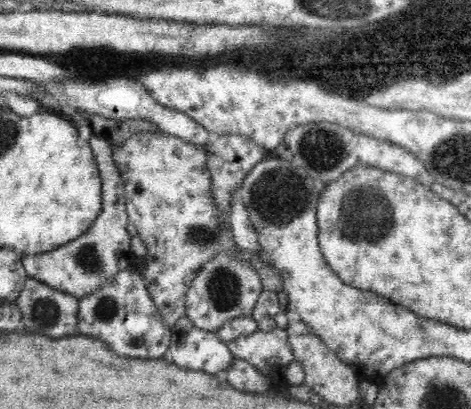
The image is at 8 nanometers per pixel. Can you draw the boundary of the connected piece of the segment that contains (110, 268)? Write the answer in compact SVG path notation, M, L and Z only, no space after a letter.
M91 136L88 141L101 175L101 212L77 240L59 246L55 250L22 255L26 277L44 282L51 288L69 293L77 299L85 298L100 289L100 286L109 282L120 270L128 269L136 260L131 251L133 230L125 206L127 202L125 185L112 157L113 146L107 139L97 136Z

